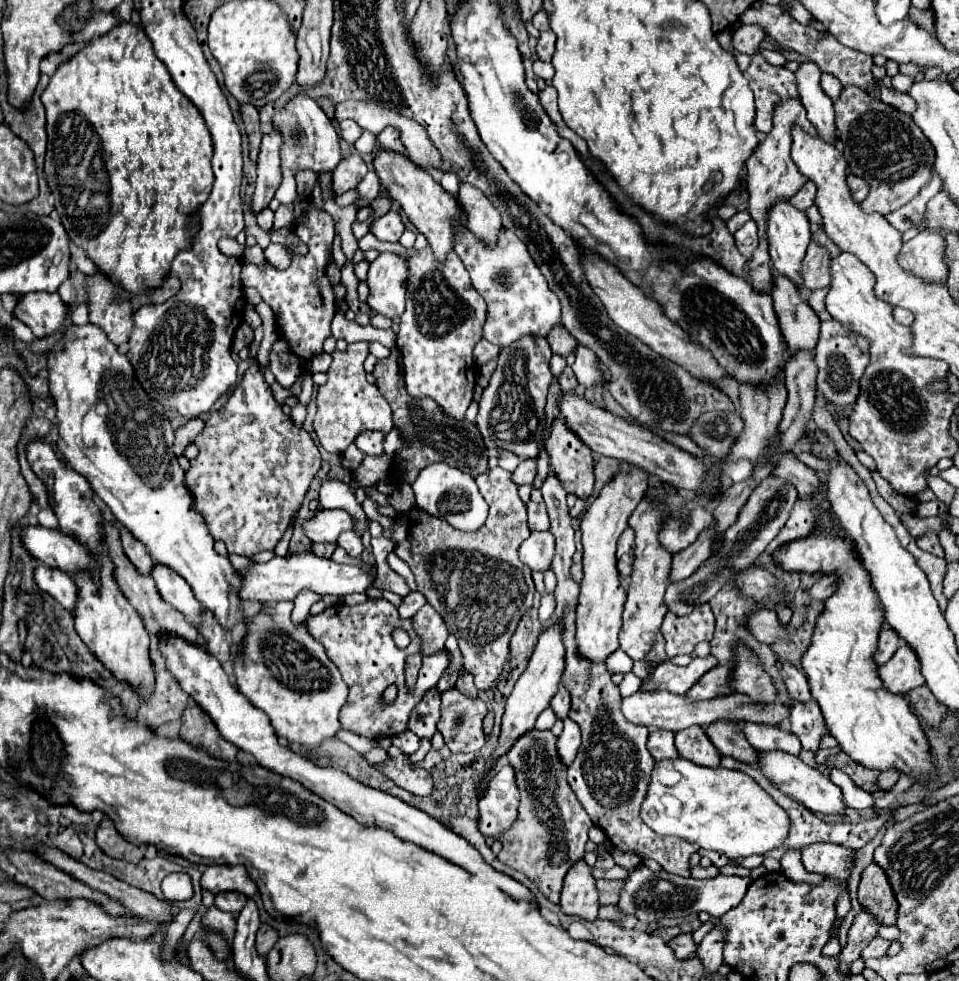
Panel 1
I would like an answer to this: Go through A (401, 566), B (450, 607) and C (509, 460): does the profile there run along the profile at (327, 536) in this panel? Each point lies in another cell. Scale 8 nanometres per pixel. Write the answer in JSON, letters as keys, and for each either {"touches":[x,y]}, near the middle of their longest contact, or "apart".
{"A":"apart","B":"apart","C":"apart"}

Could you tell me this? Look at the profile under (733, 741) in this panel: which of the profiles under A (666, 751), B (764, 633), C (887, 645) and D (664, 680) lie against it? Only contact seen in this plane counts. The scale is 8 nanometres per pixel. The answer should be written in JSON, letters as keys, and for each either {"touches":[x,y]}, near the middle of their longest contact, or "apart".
{"A":"apart","B":"apart","C":"apart","D":"apart"}

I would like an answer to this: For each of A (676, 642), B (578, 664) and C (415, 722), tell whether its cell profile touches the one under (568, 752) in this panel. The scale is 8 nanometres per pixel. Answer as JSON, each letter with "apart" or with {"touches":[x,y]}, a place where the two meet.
{"A":"apart","B":{"touches":[580,734]},"C":"apart"}

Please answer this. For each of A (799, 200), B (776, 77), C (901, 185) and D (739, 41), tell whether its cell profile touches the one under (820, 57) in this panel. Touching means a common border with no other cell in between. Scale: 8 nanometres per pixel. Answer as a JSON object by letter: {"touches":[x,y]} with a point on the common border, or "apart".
{"A":"apart","B":"apart","C":{"touches":[860,88]},"D":{"touches":[758,26]}}

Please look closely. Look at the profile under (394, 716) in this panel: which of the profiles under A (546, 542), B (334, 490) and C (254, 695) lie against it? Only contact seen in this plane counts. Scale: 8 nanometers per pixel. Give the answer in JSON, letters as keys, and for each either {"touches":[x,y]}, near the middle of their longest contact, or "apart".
{"A":"apart","B":"apart","C":{"touches":[340,676]}}

